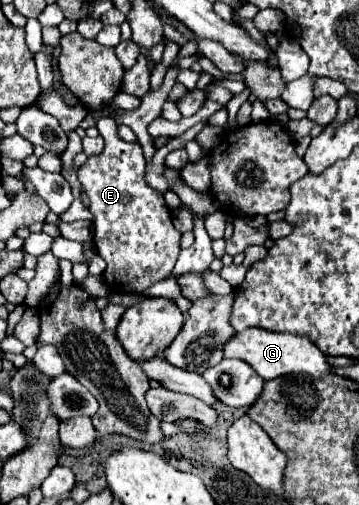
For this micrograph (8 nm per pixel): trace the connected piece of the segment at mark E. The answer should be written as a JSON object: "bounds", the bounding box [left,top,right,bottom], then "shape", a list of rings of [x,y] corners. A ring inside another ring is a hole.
{"bounds":[78,117,182,293],"shape":[[[100,117],[96,127],[106,145],[100,155],[88,157],[78,169],[78,181],[94,215],[96,251],[106,261],[102,277],[112,291],[144,293],[172,273],[182,233],[172,223],[172,211],[166,207],[164,195],[146,183],[146,159],[140,143],[122,141],[117,134],[118,125],[111,117]]]}

